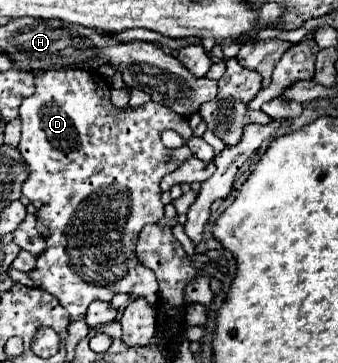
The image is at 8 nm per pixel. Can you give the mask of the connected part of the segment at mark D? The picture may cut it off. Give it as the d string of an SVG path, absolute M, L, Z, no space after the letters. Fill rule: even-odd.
M48 70L48 72L40 72L36 74L36 92L26 98L20 106L20 116L22 116L22 138L20 138L20 152L22 152L22 158L26 162L26 166L30 168L30 178L22 184L22 194L28 198L28 200L38 200L42 206L38 210L38 218L36 218L36 224L38 224L38 230L42 230L44 226L50 228L50 238L46 240L46 252L42 256L36 258L36 270L30 272L30 278L40 286L44 288L46 292L50 292L54 298L58 298L60 306L64 306L68 312L70 312L70 318L72 320L82 320L86 316L86 310L90 306L90 302L94 300L102 300L102 302L110 302L114 294L118 292L126 292L126 294L134 294L134 296L142 296L150 306L156 306L158 304L158 282L156 282L156 276L154 272L150 272L150 268L142 266L142 262L138 260L134 248L136 248L136 238L140 234L140 230L146 226L146 224L156 224L160 222L160 218L164 216L164 204L160 200L162 196L162 190L160 190L160 180L174 172L188 156L192 156L190 148L188 146L180 146L180 148L166 148L160 140L160 134L162 130L170 128L170 130L176 130L184 140L188 140L192 136L192 128L188 124L186 118L182 116L176 116L174 112L170 112L170 108L160 108L158 104L144 104L140 108L126 108L126 110L118 110L114 108L114 104L110 102L110 88L106 84L106 80L102 76L98 76L96 72L90 74L86 70Z

